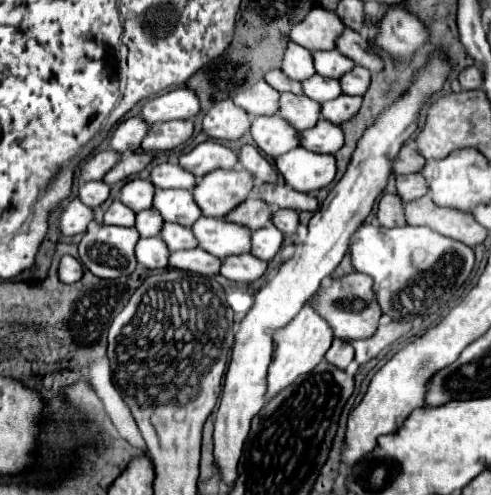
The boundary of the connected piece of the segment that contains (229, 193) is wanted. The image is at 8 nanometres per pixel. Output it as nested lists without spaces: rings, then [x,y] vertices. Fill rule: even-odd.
[[[216,169],[204,175],[192,195],[206,217],[224,217],[238,207],[254,187],[254,175],[246,169]]]

